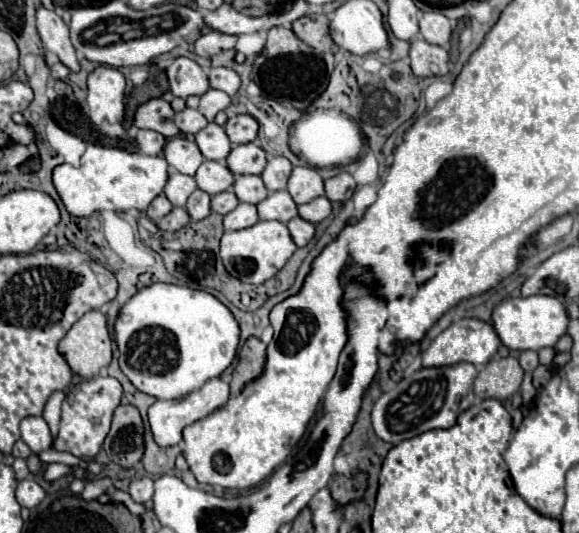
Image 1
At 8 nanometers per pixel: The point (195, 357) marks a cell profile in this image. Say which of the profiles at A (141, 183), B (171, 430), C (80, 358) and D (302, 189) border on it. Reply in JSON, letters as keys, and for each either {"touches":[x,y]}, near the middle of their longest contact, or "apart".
{"A":"apart","B":{"touches":[190,392]},"C":{"touches":[113,339]},"D":"apart"}

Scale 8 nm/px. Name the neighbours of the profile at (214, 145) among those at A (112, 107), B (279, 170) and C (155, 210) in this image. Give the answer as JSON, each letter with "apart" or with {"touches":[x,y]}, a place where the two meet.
{"A":"apart","B":"apart","C":"apart"}

